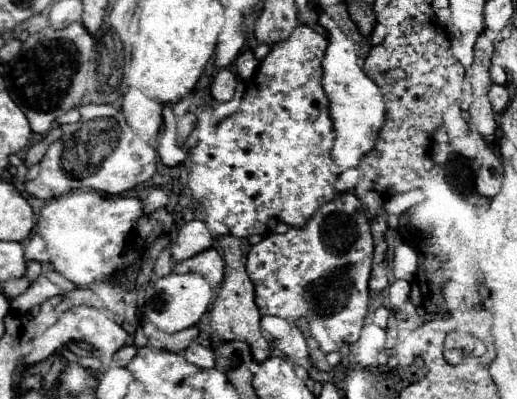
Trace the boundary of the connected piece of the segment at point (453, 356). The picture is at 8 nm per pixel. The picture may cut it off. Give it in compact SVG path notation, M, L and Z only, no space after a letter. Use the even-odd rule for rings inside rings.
M449 334L449 336L447 336L443 354L445 354L445 360L447 360L449 364L457 364L457 362L463 360L463 350L455 346L455 334Z

